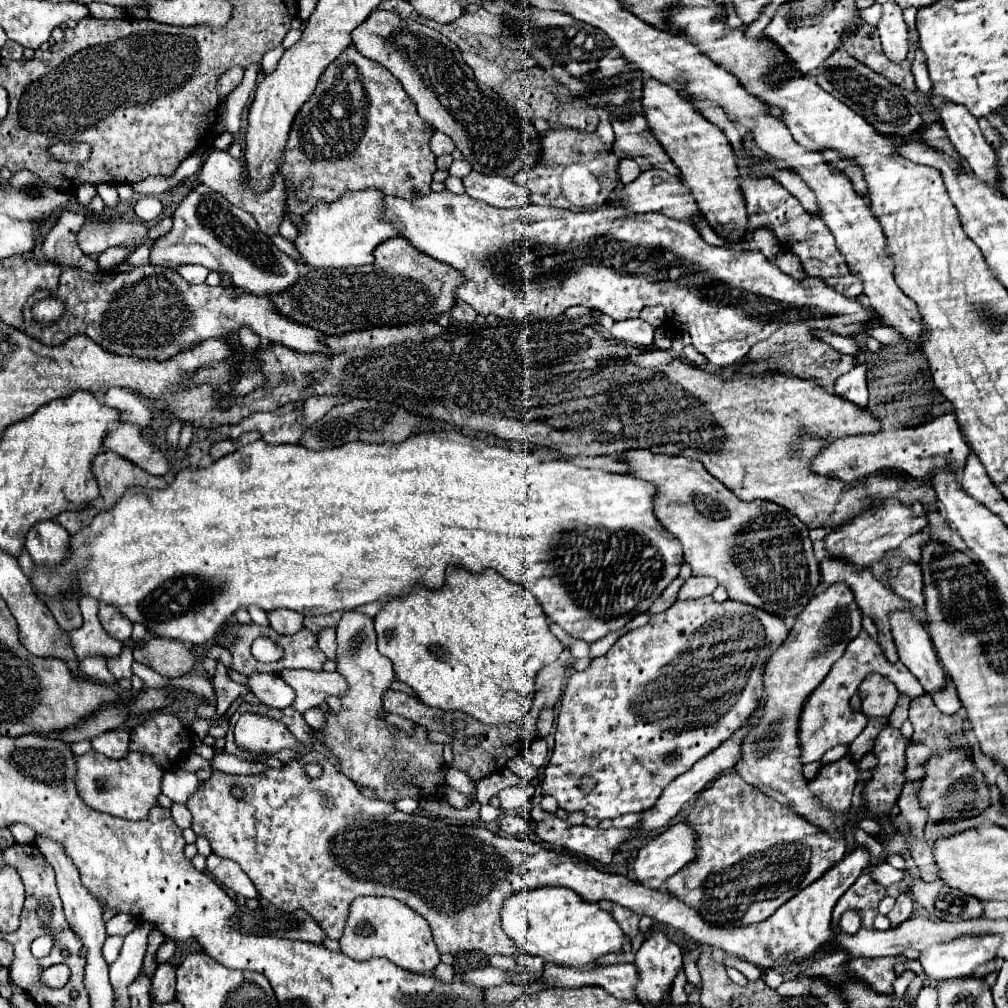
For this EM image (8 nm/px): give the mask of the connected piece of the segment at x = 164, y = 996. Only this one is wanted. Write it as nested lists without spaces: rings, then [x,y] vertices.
[[[159,964],[151,980],[151,998],[157,1004],[175,1000],[175,966]]]

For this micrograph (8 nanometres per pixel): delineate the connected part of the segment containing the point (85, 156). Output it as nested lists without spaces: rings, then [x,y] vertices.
[[[57,144],[51,146],[51,152],[61,162],[85,162],[89,160],[89,146],[85,144]]]

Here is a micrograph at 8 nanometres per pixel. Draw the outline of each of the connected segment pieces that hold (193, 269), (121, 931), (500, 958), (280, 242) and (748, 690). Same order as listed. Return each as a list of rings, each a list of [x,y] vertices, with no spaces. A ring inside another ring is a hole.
[[[181,266],[181,268],[177,268],[177,272],[187,282],[193,282],[193,284],[201,284],[203,282],[203,268],[201,266]]]
[[[117,914],[115,918],[111,918],[107,922],[107,934],[119,934],[119,936],[127,936],[129,932],[133,932],[133,928],[137,926],[137,920],[131,914]]]
[[[495,954],[489,958],[491,966],[495,968],[501,968],[501,970],[507,970],[507,972],[521,972],[521,968],[515,964],[515,958],[511,956],[503,956],[503,954]]]
[[[280,234],[273,235],[270,238],[281,251],[292,257],[300,266],[304,266],[293,243],[283,238]]]
[[[703,596],[703,598],[687,600],[687,602],[675,602],[669,610],[651,616],[645,626],[635,628],[635,630],[627,632],[625,636],[621,636],[605,656],[591,660],[587,670],[575,672],[573,676],[569,676],[567,688],[561,698],[553,754],[551,754],[549,764],[543,770],[541,794],[553,796],[559,802],[559,808],[563,808],[565,812],[583,812],[585,816],[591,816],[597,820],[605,820],[605,818],[613,820],[623,814],[649,810],[657,802],[657,798],[661,796],[663,788],[669,782],[673,782],[677,776],[687,772],[697,760],[701,760],[703,756],[713,752],[717,746],[721,746],[721,742],[725,742],[737,728],[741,728],[749,720],[749,716],[753,714],[753,710],[763,694],[763,670],[765,670],[765,662],[767,662],[765,658],[773,652],[773,648],[777,648],[781,642],[785,642],[787,634],[789,632],[785,628],[785,622],[781,622],[781,618],[773,618],[773,614],[765,614],[765,610],[757,610],[755,606],[745,606],[745,604],[733,602],[733,600],[725,600],[725,602],[717,604],[717,602],[713,602],[711,596]],[[671,752],[677,752],[679,758],[675,762],[667,764],[665,756]],[[583,776],[591,776],[597,780],[597,786],[593,788],[591,794],[583,794],[581,788],[577,788],[577,780]]]

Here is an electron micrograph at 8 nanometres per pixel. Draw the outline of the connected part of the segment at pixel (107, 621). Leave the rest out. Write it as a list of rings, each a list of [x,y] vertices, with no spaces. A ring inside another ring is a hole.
[[[101,604],[99,606],[99,620],[103,624],[103,628],[109,632],[109,636],[117,638],[117,640],[127,640],[131,638],[131,622],[125,620],[123,614],[119,614],[119,610],[115,606],[109,604]]]

